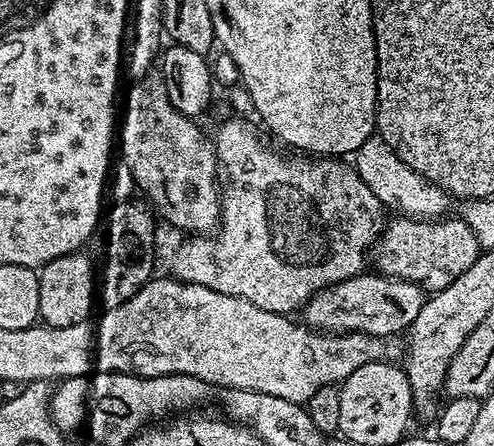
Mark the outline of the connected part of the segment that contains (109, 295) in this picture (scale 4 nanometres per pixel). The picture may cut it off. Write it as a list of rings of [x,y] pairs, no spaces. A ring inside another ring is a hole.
[[[122,198],[109,205],[96,233],[96,296],[103,309],[115,308],[137,294],[155,275],[154,220],[151,205],[142,198]]]

